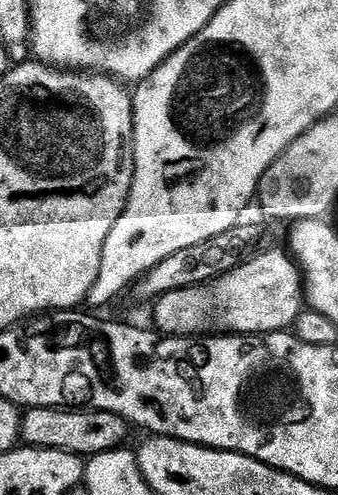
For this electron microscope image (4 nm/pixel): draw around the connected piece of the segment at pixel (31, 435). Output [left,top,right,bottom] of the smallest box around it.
[24,407,123,457]

